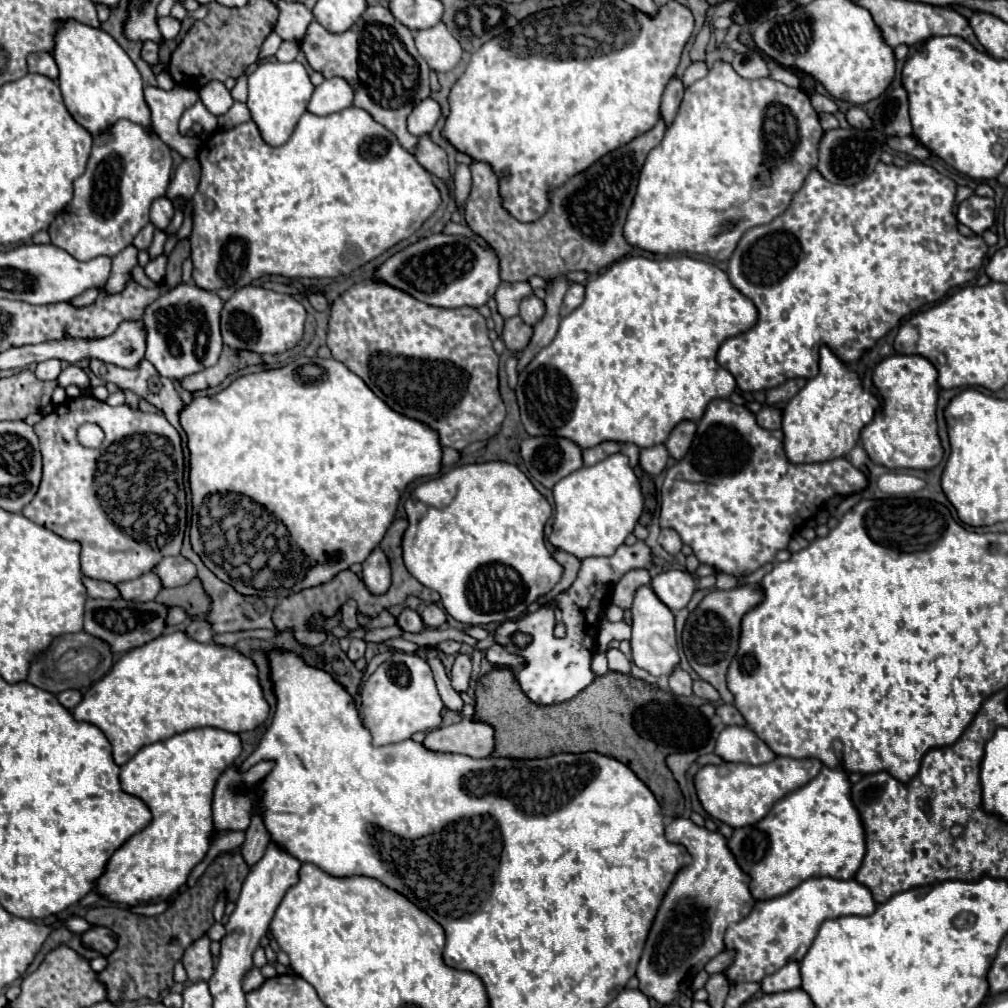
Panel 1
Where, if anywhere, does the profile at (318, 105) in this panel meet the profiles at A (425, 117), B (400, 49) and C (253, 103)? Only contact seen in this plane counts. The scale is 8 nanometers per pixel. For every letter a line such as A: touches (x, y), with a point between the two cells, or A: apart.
A: apart
B: touches (347, 82)
C: touches (310, 98)

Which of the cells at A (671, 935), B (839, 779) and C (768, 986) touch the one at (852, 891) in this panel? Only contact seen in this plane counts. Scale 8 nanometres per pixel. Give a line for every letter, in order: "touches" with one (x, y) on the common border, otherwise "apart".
A: touches (724, 939)
B: touches (805, 880)
C: touches (779, 969)

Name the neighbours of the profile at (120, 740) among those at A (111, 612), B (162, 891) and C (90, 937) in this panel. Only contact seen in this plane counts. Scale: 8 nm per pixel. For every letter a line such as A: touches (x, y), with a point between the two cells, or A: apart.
A: touches (146, 642)
B: touches (176, 734)
C: apart

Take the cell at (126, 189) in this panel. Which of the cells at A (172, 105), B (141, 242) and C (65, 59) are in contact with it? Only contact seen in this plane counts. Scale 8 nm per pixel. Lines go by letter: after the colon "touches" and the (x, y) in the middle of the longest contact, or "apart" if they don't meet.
A: touches (161, 140)
B: touches (138, 232)
C: touches (127, 120)

